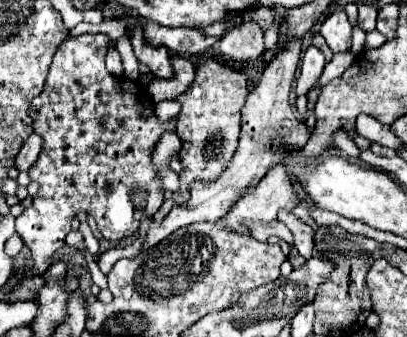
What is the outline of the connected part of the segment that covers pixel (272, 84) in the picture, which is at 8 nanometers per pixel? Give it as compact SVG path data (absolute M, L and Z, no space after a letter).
M291 41L283 45L277 57L265 67L259 85L247 95L247 101L243 105L241 137L235 157L231 159L231 165L223 171L219 181L207 185L203 185L203 181L195 181L195 185L191 185L191 201L187 201L187 205L175 205L161 223L151 221L141 251L151 249L153 245L157 245L183 225L191 225L195 221L221 221L227 209L231 209L231 205L235 205L235 201L239 201L239 197L243 197L247 189L255 189L255 185L259 185L259 181L267 175L267 171L285 159L287 151L299 151L305 147L311 133L305 123L297 121L289 105L289 91L297 71L299 55L301 55L301 41Z

